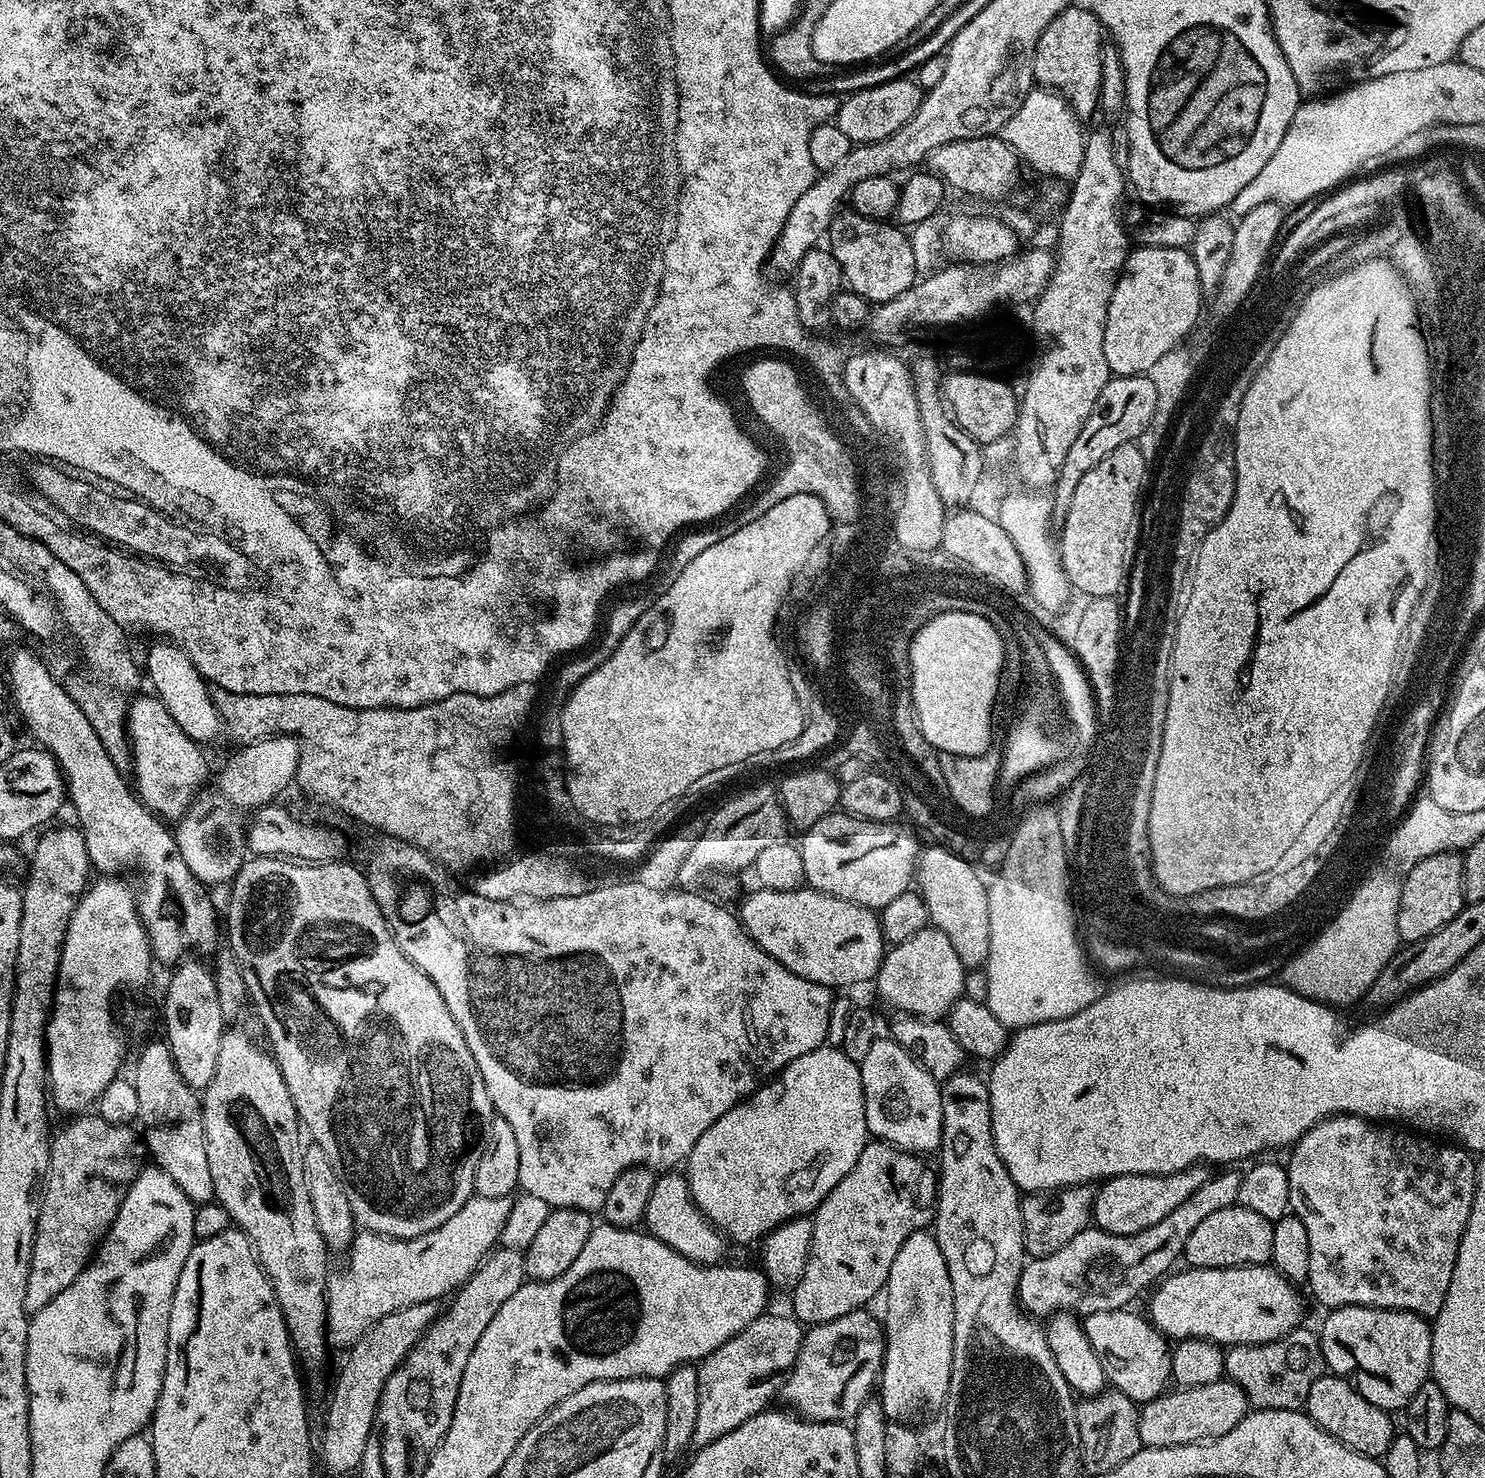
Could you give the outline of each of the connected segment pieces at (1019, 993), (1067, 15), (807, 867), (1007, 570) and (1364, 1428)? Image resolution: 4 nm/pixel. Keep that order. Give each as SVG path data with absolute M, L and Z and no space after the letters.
M1022 826L1022 834L1013 832L1010 839L1016 844L1016 856L1003 853L1004 876L996 876L988 884L990 902L990 950L988 973L988 1009L1009 1030L1034 1026L1038 1022L1054 1022L1086 1010L1100 996L1102 985L1088 969L1090 960L1084 949L1072 943L1072 920L1065 901L1070 896L1070 869L1064 848L1056 848L1054 834L1042 838Z
M1073 6L1062 10L1038 38L1034 54L1035 83L1060 93L1068 105L1081 118L1096 116L1100 106L1100 83L1102 82L1102 58L1100 51L1106 43L1106 33L1098 18L1087 6Z
M843 810L814 822L798 840L807 887L873 910L894 902L898 894L913 887L916 860L922 851L917 833L900 823L859 820Z
M956 510L944 521L944 533L942 534L942 548L947 555L960 556L961 560L969 561L971 570L979 568L976 575L991 575L992 580L997 579L1003 591L1024 592L1028 582L1028 571L1022 562L1022 554L1018 554L1018 546L1006 534L1006 530L1000 524L999 519L983 516L980 512L964 512L968 510Z
M1320 1376L1318 1382L1310 1386L1306 1411L1315 1424L1322 1426L1322 1430L1326 1430L1334 1438L1338 1438L1338 1442L1363 1456L1383 1458L1394 1435L1393 1417L1374 1406L1374 1402L1366 1402L1366 1398L1358 1394L1354 1385L1348 1380L1343 1380L1341 1376Z

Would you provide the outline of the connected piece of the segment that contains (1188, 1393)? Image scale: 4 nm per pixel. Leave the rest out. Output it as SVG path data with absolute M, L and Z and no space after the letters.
M1221 1378L1205 1385L1177 1387L1164 1395L1149 1400L1140 1408L1138 1434L1145 1448L1165 1448L1175 1444L1198 1444L1217 1440L1222 1434L1234 1430L1238 1422L1247 1416L1250 1405L1242 1386L1233 1380Z

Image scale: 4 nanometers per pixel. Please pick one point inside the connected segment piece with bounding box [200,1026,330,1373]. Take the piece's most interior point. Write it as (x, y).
(253, 1147)

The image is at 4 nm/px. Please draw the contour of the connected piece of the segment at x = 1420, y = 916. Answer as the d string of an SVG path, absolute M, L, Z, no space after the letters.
M1455 851L1439 852L1433 856L1421 856L1403 877L1398 906L1398 934L1404 944L1413 944L1437 932L1466 903L1464 898L1464 862Z

